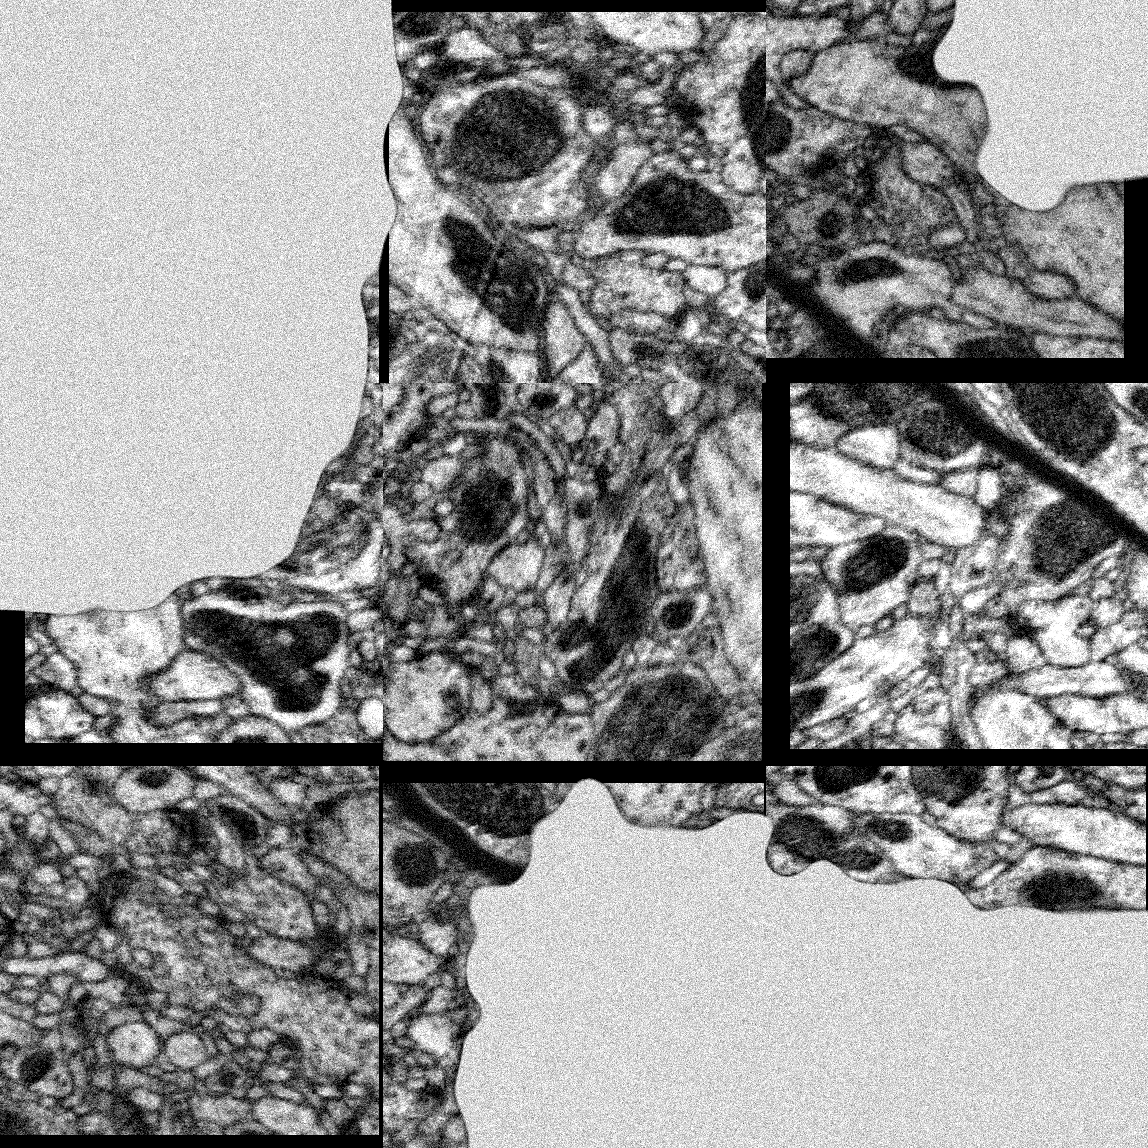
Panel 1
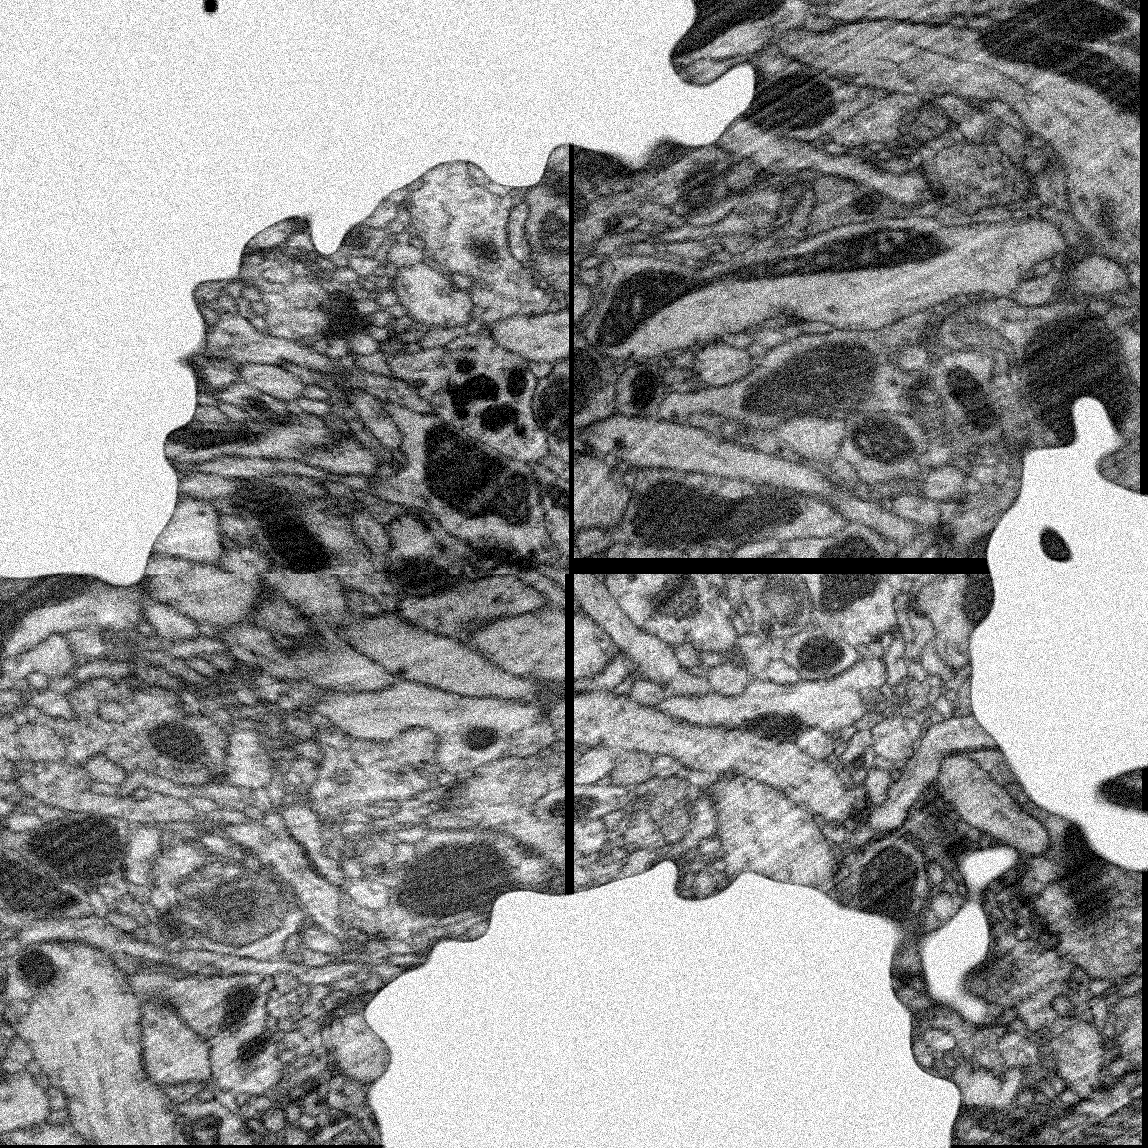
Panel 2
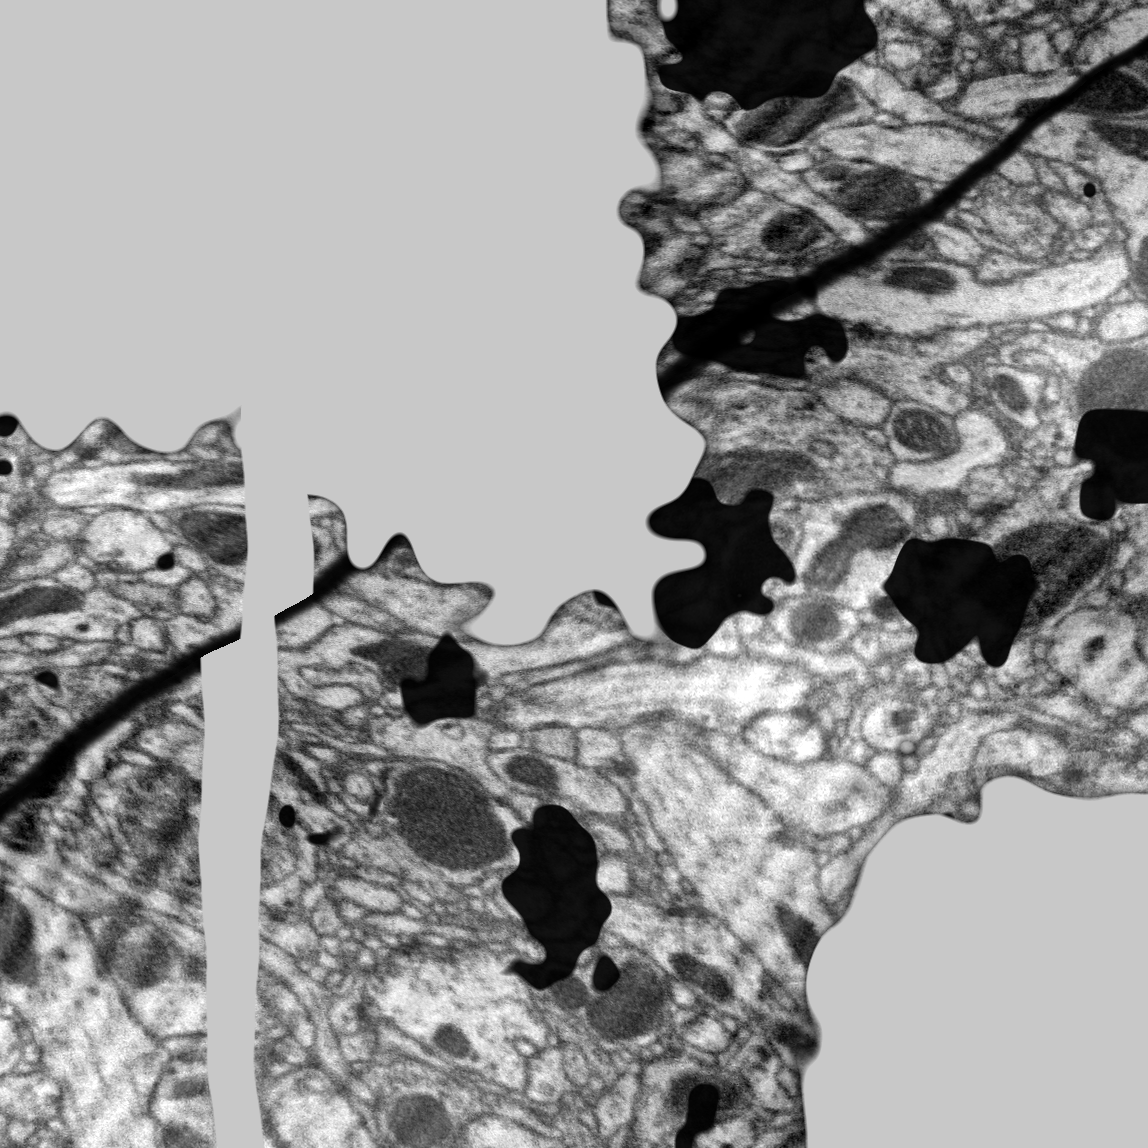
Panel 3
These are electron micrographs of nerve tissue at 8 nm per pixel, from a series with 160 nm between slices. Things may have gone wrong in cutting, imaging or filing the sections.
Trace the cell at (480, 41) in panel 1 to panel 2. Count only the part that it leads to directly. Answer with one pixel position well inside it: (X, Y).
(877, 783)

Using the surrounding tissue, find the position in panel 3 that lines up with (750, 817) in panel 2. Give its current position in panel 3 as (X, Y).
(710, 823)

